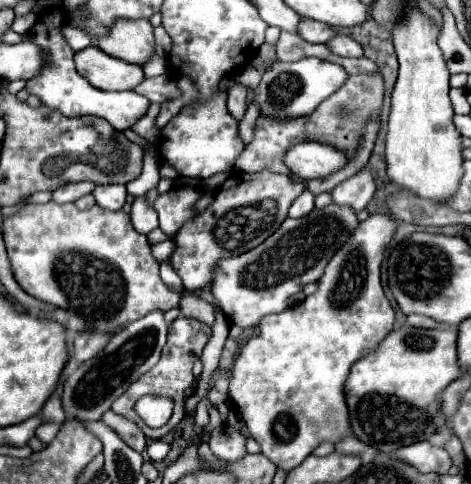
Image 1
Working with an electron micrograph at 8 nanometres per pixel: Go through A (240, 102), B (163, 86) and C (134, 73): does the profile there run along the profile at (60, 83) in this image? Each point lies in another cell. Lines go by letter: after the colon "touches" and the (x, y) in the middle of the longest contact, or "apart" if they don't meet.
A: apart
B: touches (142, 95)
C: touches (91, 83)

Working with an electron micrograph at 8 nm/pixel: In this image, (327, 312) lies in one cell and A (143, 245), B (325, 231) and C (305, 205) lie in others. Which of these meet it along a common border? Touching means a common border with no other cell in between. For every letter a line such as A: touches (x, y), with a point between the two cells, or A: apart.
A: apart
B: touches (338, 249)
C: apart

